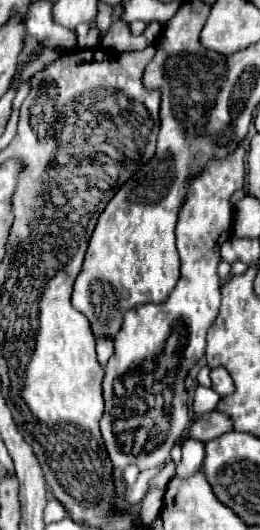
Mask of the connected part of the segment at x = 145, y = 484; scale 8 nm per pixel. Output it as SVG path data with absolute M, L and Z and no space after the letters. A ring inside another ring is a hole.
M171 460L157 468L144 470L139 473L137 481L126 492L126 501L129 504L140 501L149 490L149 483Z

